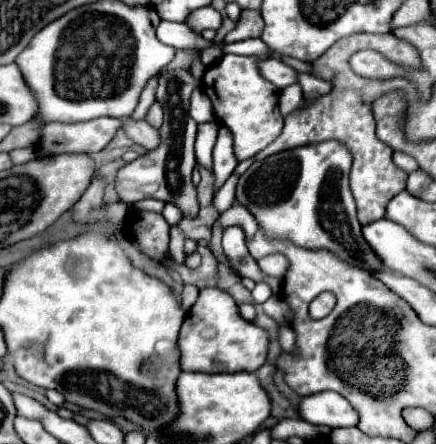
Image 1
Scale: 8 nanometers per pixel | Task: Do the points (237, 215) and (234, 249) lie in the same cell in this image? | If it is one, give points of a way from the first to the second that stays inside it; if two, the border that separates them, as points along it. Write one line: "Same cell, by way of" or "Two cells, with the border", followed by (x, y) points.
Two cells, with the border (225, 230), (227, 227), (241, 226), (245, 233), (246, 242)

